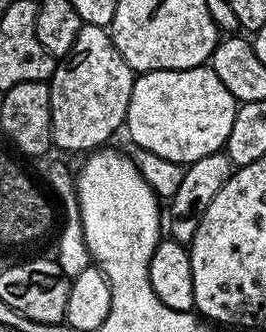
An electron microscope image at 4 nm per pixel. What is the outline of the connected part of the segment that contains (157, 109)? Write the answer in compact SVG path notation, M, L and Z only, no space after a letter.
M208 65L190 70L147 70L133 79L131 100L125 117L130 138L128 141L147 152L155 152L155 156L163 156L163 160L175 160L182 164L203 160L203 156L224 151L227 136L231 136L231 124L235 124L238 105L237 99L227 92L223 80L219 80L219 76L215 76Z

